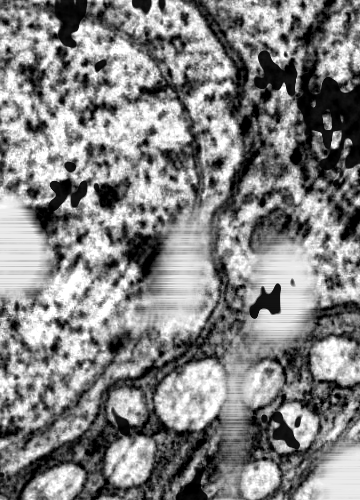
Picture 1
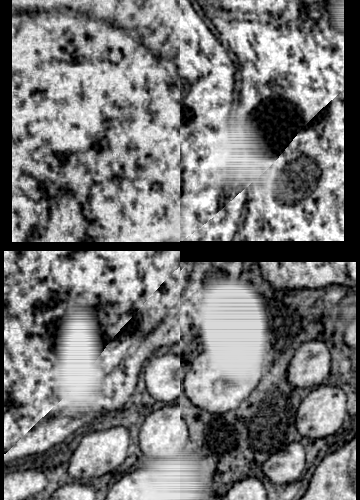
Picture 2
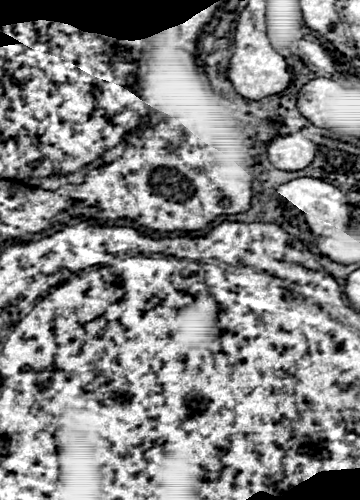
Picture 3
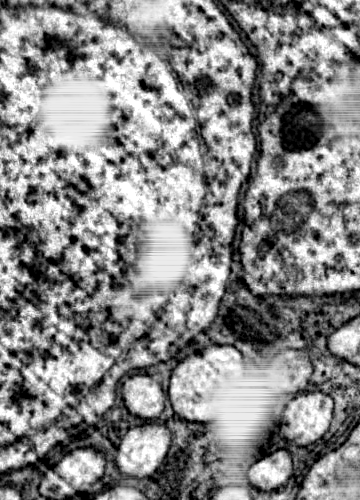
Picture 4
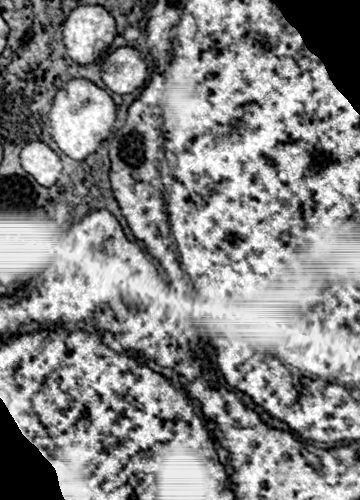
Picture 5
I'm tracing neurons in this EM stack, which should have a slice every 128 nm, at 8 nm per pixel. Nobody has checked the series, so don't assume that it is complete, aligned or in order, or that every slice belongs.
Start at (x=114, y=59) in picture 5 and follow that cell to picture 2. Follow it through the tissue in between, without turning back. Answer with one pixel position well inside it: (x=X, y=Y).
(x=166, y=377)

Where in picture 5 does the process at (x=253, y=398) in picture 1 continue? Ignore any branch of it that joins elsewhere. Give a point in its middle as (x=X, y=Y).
(x=39, y=160)

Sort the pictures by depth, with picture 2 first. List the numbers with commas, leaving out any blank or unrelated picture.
2, 4, 1, 3, 5

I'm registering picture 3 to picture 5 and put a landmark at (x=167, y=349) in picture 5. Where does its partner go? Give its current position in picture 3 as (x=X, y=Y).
(x=118, y=195)

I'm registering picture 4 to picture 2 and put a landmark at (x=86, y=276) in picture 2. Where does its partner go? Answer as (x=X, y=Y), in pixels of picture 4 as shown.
(x=95, y=263)

